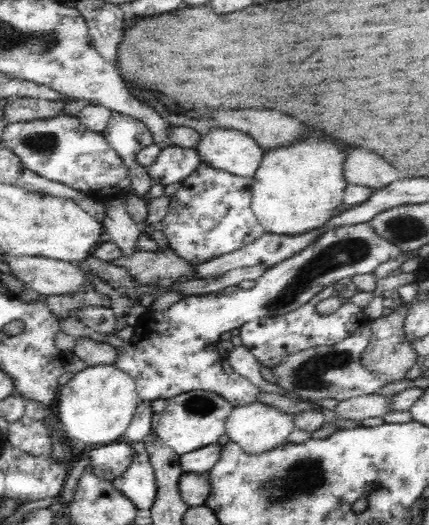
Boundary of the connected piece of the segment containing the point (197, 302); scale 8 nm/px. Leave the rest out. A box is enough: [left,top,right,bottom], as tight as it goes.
[112,223,409,407]

